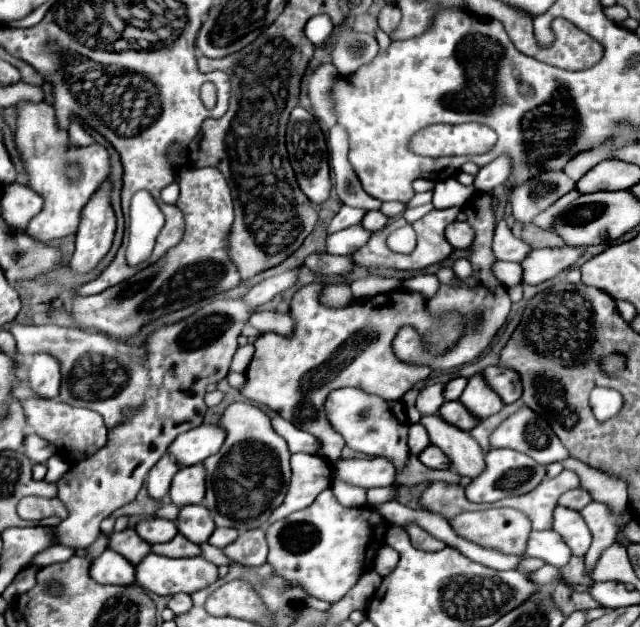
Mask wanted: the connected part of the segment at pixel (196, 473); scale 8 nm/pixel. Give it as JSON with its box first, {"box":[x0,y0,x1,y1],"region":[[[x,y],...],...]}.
{"box":[171,464,205,508],"region":[[[203,464],[179,468],[171,482],[171,502],[179,508],[189,504],[201,504],[205,494],[205,470]]]}

